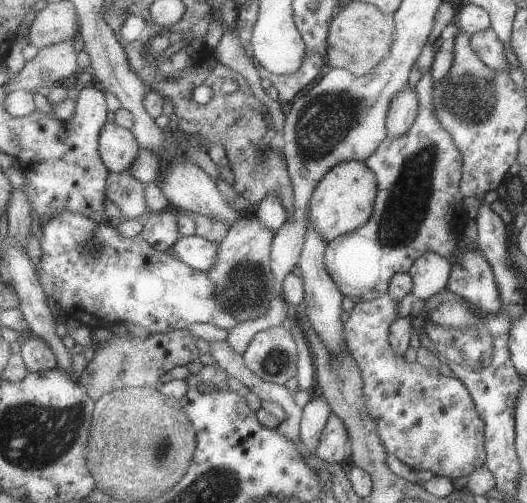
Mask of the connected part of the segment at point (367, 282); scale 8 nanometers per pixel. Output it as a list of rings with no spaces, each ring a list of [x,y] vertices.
[[[432,71],[424,72],[415,87],[420,111],[412,127],[408,129],[406,135],[398,137],[387,135],[380,147],[365,161],[368,169],[374,172],[378,187],[370,221],[356,231],[350,231],[334,239],[325,251],[325,267],[329,270],[329,274],[337,282],[342,295],[355,301],[370,301],[380,295],[390,295],[389,284],[394,275],[406,273],[415,259],[428,252],[450,258],[464,237],[457,223],[460,205],[465,197],[460,189],[463,155],[450,133],[438,123],[438,117],[434,115]]]

